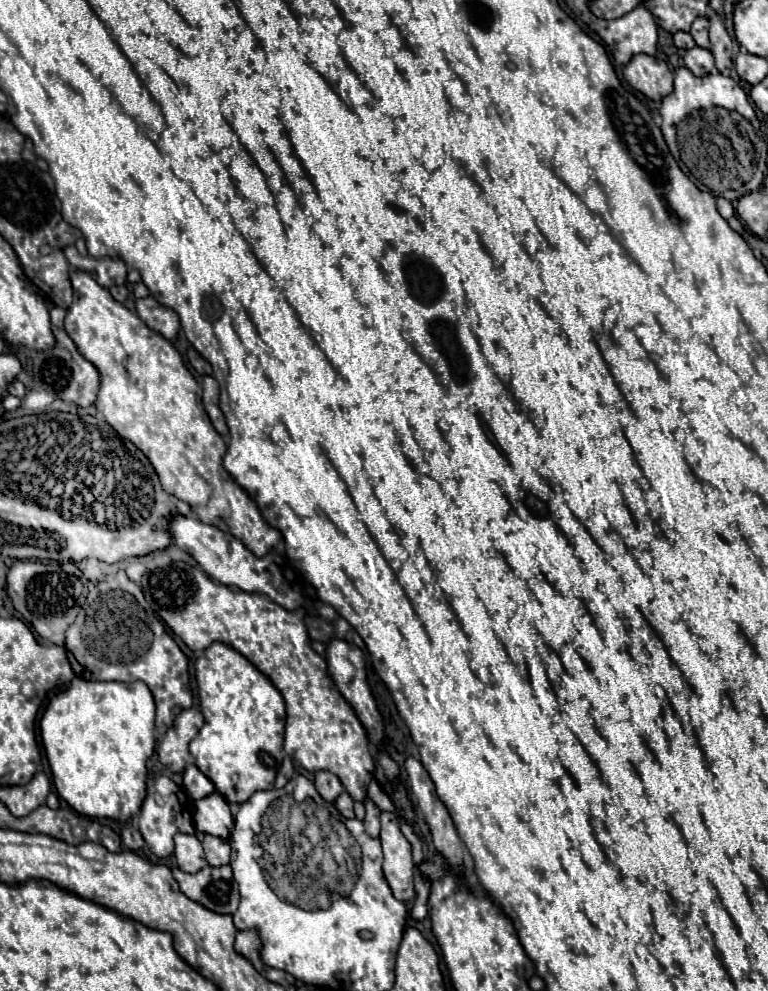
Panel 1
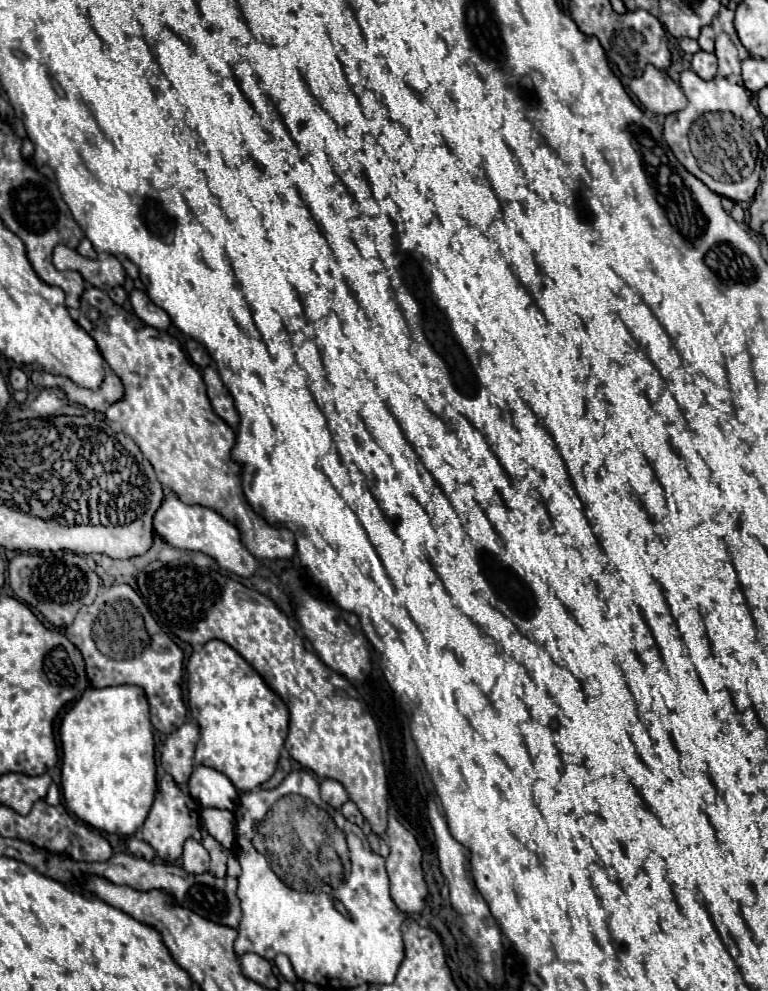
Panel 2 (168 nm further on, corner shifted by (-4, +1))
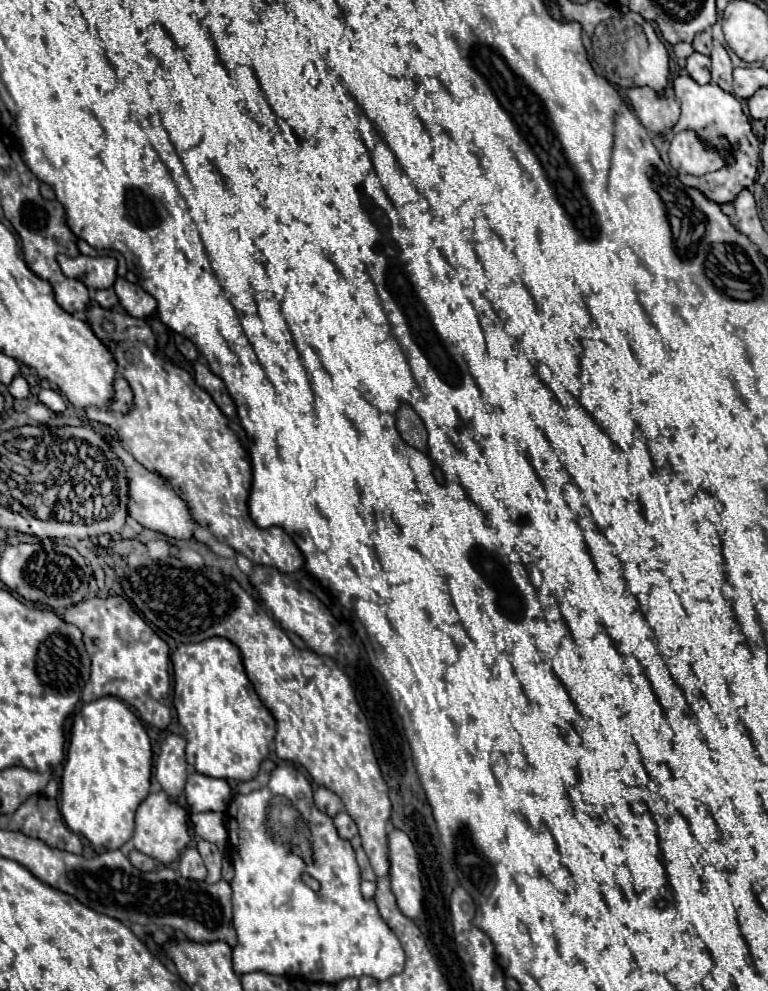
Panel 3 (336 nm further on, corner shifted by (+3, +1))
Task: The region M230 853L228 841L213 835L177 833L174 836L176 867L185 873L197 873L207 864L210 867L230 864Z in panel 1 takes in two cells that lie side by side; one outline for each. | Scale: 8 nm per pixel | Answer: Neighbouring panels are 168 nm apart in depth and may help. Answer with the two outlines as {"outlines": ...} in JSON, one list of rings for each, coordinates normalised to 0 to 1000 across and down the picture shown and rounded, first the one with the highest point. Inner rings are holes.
{"outlines":[[[[230,841],[227,844],[227,864],[229,875],[241,881],[257,881],[270,873],[262,845],[257,842]]],[[[263,842],[260,845],[270,872],[273,875],[289,875],[289,873],[299,872],[301,856],[296,848],[268,842]]]]}

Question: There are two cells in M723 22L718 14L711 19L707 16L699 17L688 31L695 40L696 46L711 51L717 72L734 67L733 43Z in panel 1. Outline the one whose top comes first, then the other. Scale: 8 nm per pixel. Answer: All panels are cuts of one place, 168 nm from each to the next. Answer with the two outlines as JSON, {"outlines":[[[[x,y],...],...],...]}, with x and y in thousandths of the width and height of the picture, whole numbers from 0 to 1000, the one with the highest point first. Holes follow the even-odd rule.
{"outlines":[[[[932,14],[923,20],[924,51],[931,61],[932,72],[940,73],[944,70],[956,68],[956,60],[953,59],[954,43],[938,15]]],[[[921,16],[910,17],[901,24],[900,29],[896,31],[902,40],[905,40],[906,46],[915,49],[924,50],[926,43],[922,37],[922,29],[924,27],[924,20]]]]}

